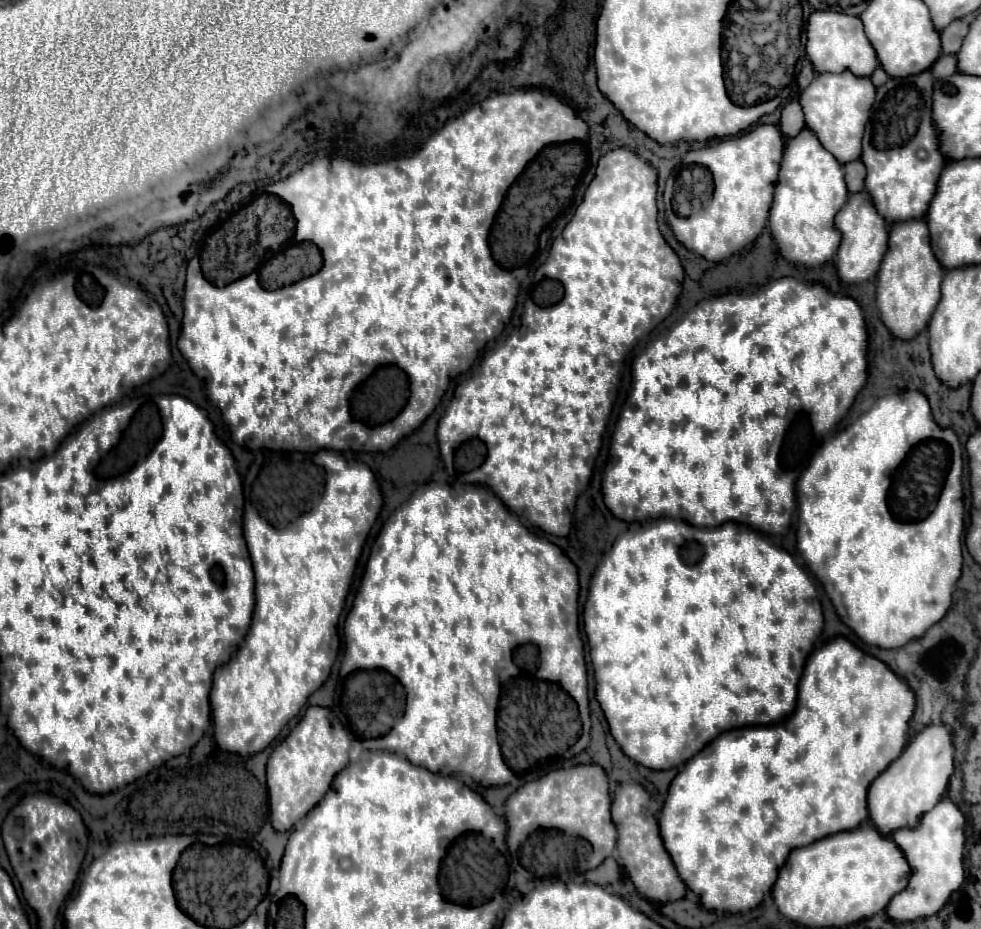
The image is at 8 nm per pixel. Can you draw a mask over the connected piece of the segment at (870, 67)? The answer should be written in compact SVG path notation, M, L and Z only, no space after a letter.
M814 11L808 19L806 29L808 41L806 41L806 55L818 75L822 73L844 73L852 71L856 77L870 77L874 69L878 67L876 51L872 49L862 21L858 17L842 15L836 11Z

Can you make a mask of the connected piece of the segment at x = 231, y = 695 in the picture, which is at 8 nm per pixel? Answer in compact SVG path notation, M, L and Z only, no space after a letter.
M326 451L326 455L320 453L318 463L322 463L322 471L326 471L326 491L322 491L318 507L314 507L310 515L302 515L298 523L290 523L286 531L274 531L270 523L258 519L258 513L244 511L242 529L256 577L256 607L242 645L226 665L214 671L210 707L214 743L220 751L240 757L252 757L264 751L278 737L282 727L298 715L308 697L322 687L338 655L338 619L362 545L382 507L382 495L366 465L348 463L334 451Z

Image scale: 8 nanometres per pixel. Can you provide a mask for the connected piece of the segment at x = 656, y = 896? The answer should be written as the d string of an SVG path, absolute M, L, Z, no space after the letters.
M624 783L614 795L612 821L618 831L618 855L620 855L618 863L628 873L640 897L654 903L678 901L684 897L686 885L678 877L670 861L670 855L662 845L662 839L658 835L658 821L656 821L656 815L648 809L648 801L650 801L650 795L638 783Z

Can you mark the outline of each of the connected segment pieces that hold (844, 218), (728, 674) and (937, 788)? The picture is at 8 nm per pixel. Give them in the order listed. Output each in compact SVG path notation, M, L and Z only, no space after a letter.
M866 193L850 195L850 201L836 215L834 227L842 233L842 241L840 241L838 257L836 257L836 271L838 271L840 281L844 285L860 285L868 279L874 279L878 273L878 263L882 261L882 255L886 251L888 225L870 203L870 197Z
M664 517L644 525L642 529L626 531L614 543L610 557L600 563L596 573L592 575L588 599L584 605L584 631L588 637L590 659L594 667L596 701L600 703L610 733L624 751L624 755L648 769L666 771L694 757L698 751L702 751L706 743L710 743L724 731L750 725L782 723L796 707L796 687L804 663L810 655L810 643L814 647L814 641L822 631L822 607L818 601L818 593L816 597L814 593L816 587L810 577L794 563L794 559L784 549L776 549L772 543L766 541L766 537L738 523L724 523L718 529L700 529L680 519Z
M928 725L920 731L904 753L886 769L868 789L868 817L874 829L890 837L898 829L912 829L946 793L948 779L954 771L954 747L950 729L944 725Z

